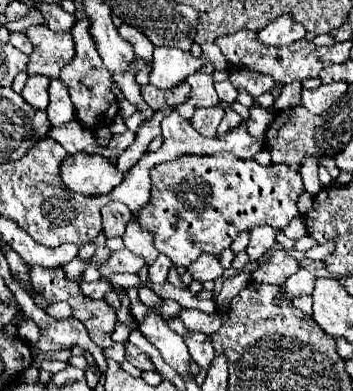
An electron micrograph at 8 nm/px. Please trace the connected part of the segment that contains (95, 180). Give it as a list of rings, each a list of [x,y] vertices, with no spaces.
[[[99,153],[67,155],[59,171],[63,183],[81,195],[105,195],[123,181],[123,173]]]

